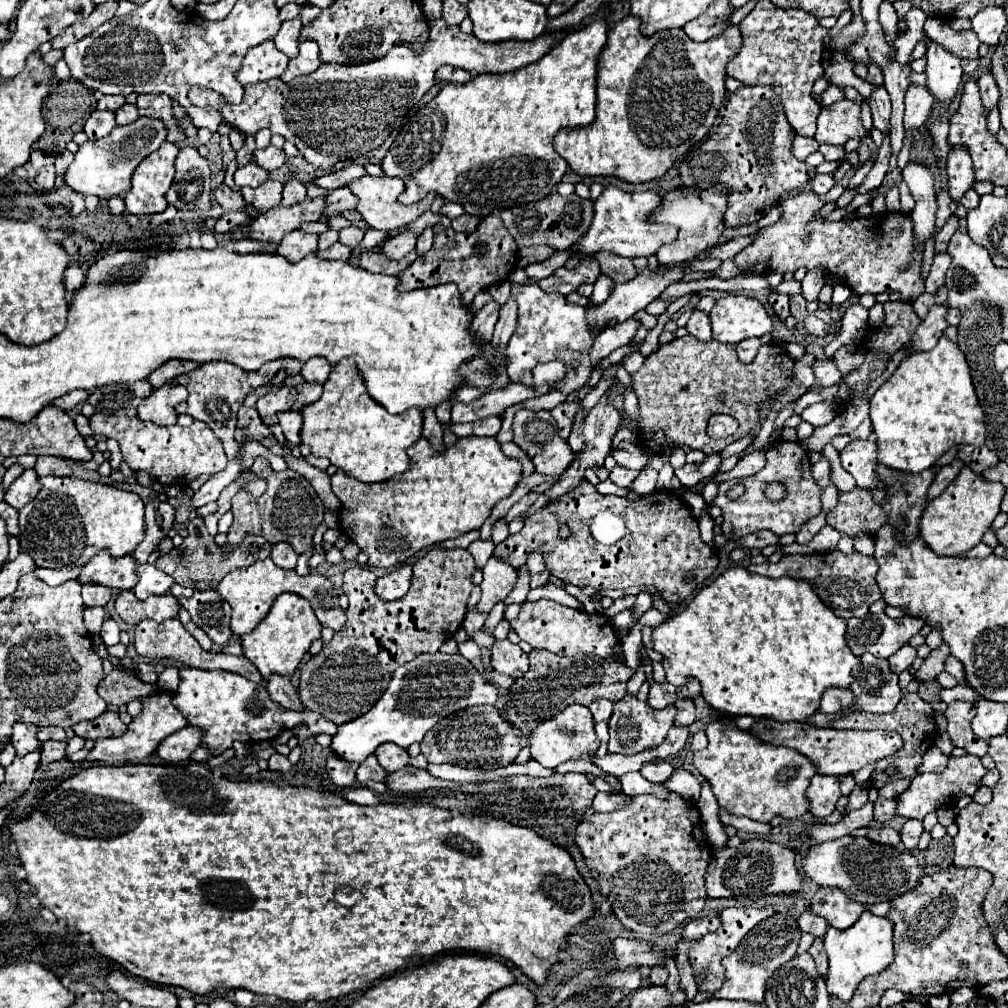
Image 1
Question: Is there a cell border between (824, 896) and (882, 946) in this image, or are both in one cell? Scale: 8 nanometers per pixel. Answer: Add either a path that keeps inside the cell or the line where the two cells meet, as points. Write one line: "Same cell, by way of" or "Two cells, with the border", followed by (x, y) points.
Two cells, with the border (829, 927), (837, 928), (839, 931), (846, 931), (848, 928), (851, 928), (858, 921), (858, 918), (860, 918), (860, 916), (865, 912), (865, 910)

